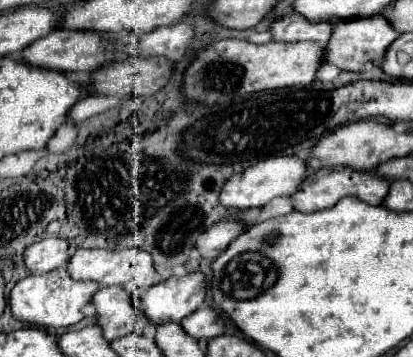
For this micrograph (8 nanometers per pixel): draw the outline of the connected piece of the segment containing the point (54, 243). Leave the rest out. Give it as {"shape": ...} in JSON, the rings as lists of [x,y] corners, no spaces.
{"shape":[[[48,237],[38,243],[32,243],[24,251],[24,267],[28,271],[48,273],[60,267],[66,267],[68,261],[68,243],[58,237]]]}

